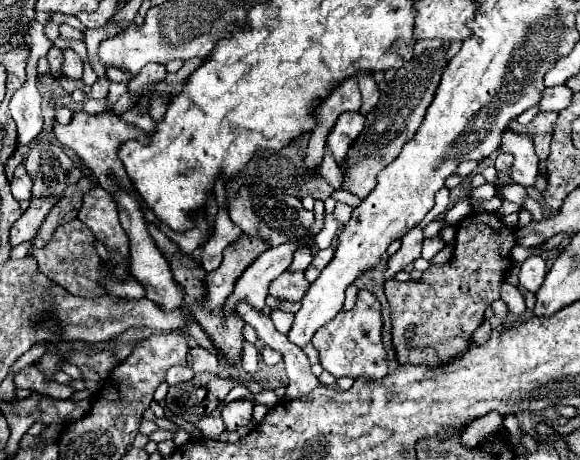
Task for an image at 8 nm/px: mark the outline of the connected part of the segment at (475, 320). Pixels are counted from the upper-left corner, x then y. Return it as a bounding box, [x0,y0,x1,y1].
[384,211,516,365]

